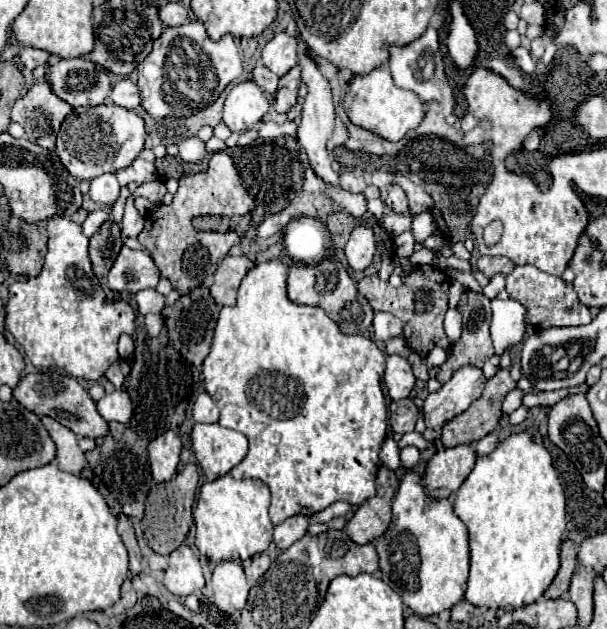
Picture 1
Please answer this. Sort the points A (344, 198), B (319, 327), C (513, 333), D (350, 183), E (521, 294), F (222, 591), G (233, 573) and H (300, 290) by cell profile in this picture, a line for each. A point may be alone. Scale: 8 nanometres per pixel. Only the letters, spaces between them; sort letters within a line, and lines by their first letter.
A
B
C
D
E
F G
H

